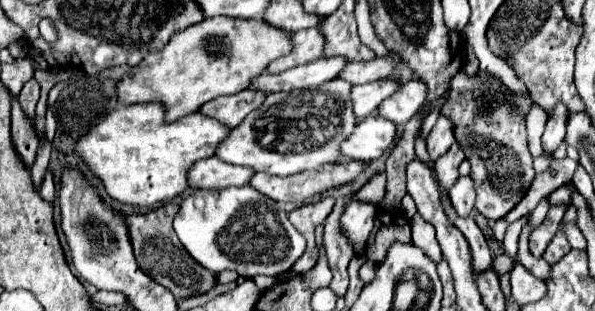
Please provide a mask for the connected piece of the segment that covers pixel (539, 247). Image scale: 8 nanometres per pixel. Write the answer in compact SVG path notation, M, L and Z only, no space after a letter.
M552 207L552 209L548 211L546 219L542 221L542 225L540 225L536 231L532 231L532 235L530 235L530 253L532 253L534 257L538 257L538 259L542 257L542 253L546 251L550 239L556 235L558 223L560 223L560 219L564 217L566 209L568 209L568 207Z

